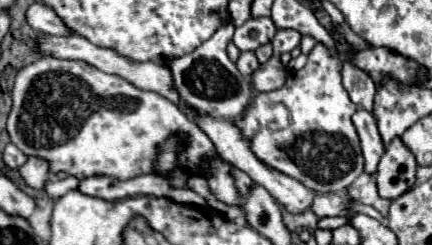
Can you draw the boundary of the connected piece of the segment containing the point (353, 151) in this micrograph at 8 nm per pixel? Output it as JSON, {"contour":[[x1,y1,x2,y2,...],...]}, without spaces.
{"contour":[[317,42,299,72,287,70,285,86,273,92,257,92,243,114,231,120,249,138,253,154,265,166,297,178,317,194,343,190,363,172,359,138,351,122,359,106,351,102,343,86,341,68,341,60,325,44]]}

